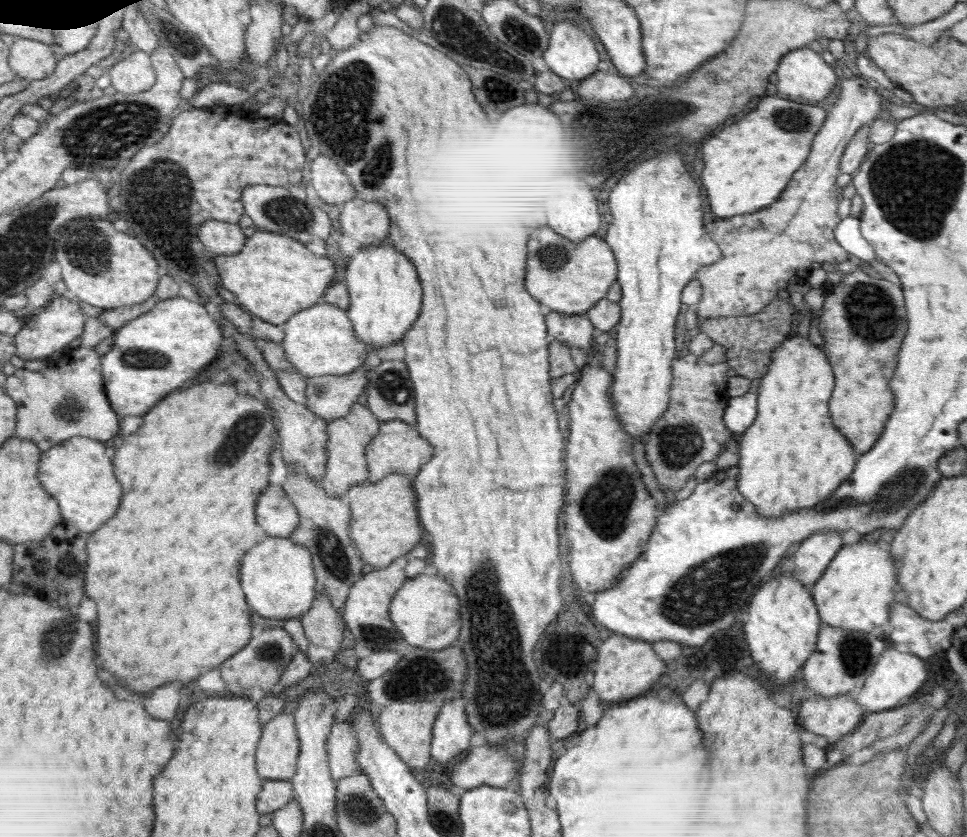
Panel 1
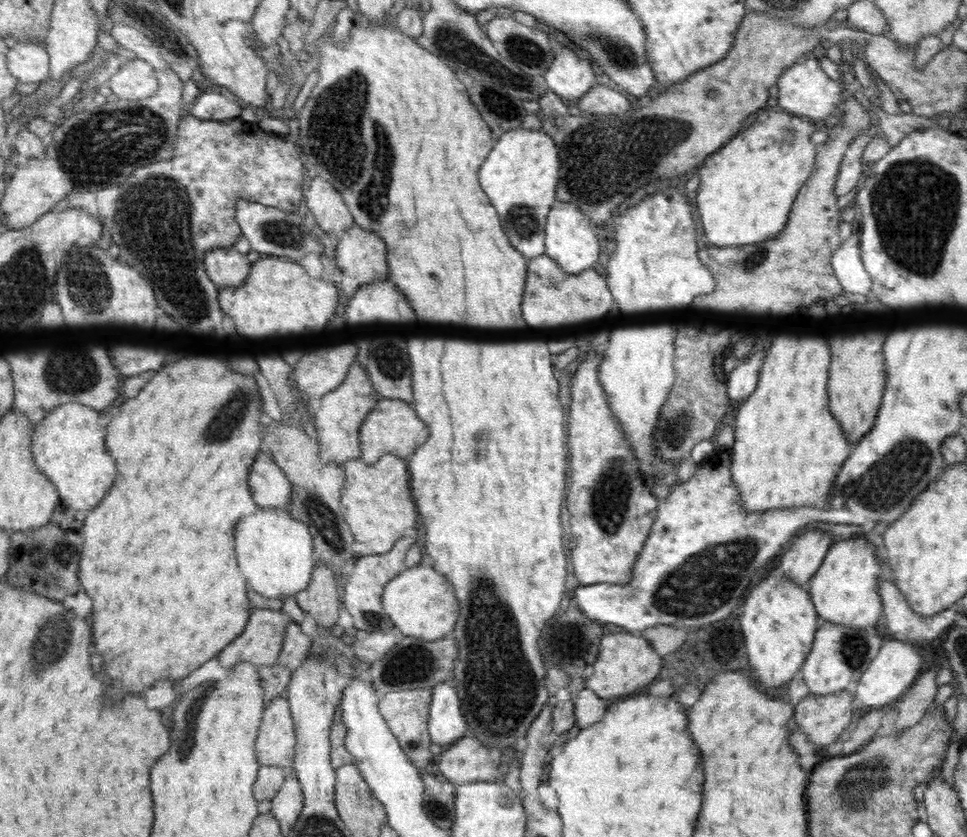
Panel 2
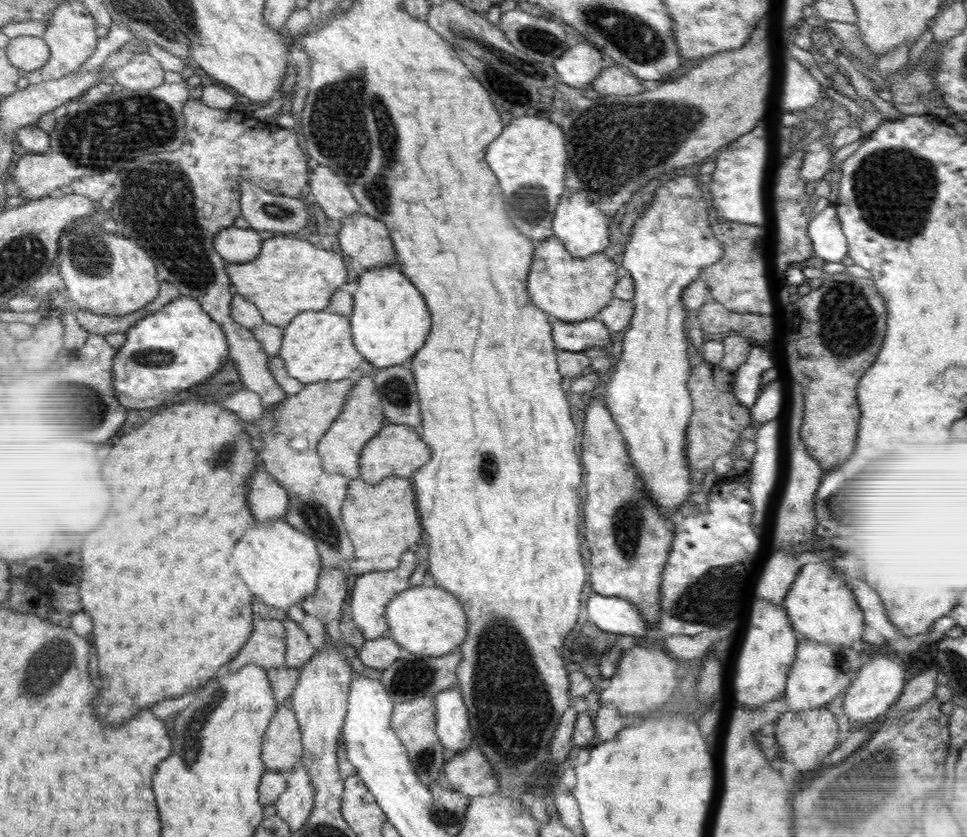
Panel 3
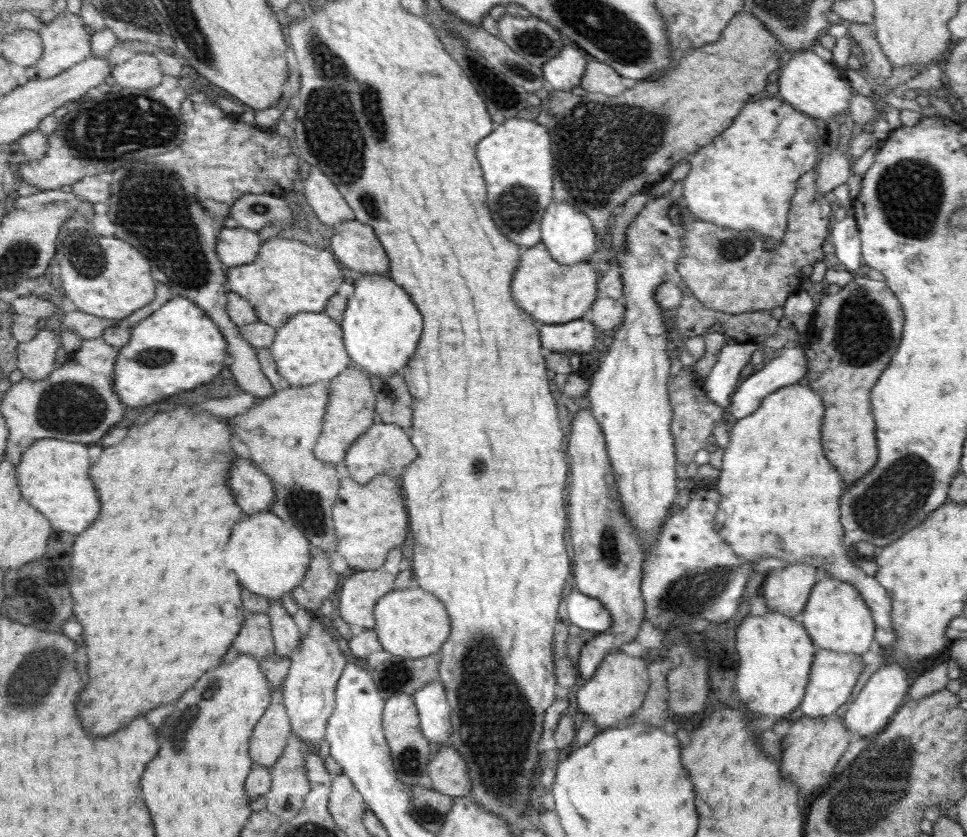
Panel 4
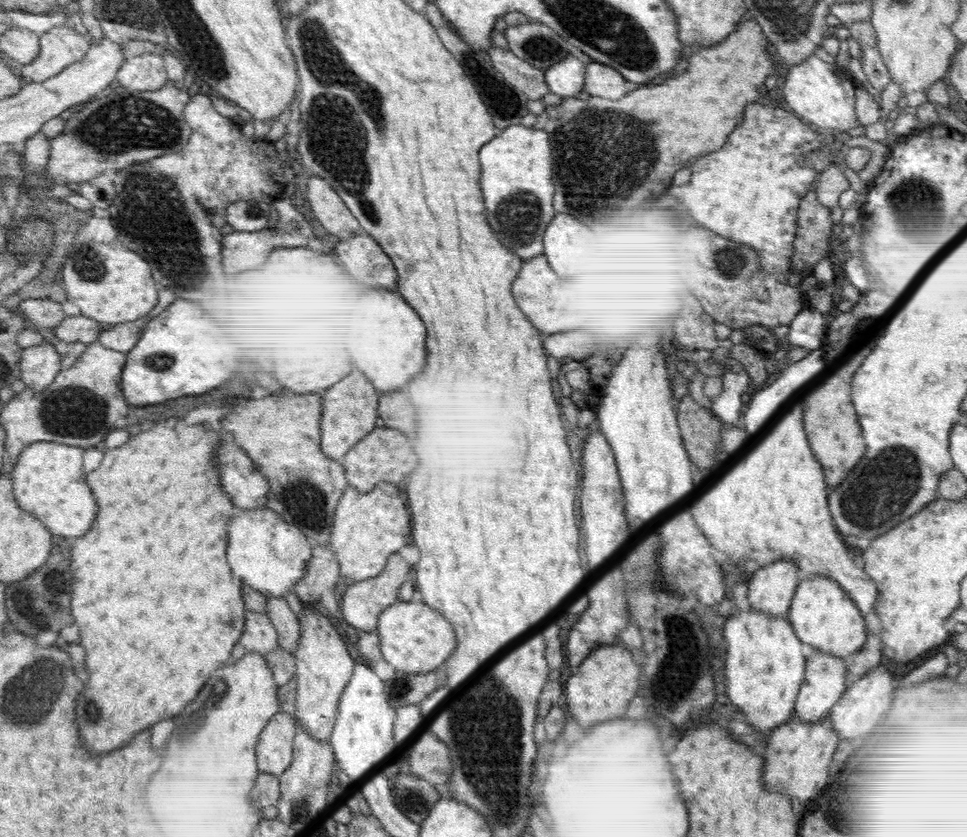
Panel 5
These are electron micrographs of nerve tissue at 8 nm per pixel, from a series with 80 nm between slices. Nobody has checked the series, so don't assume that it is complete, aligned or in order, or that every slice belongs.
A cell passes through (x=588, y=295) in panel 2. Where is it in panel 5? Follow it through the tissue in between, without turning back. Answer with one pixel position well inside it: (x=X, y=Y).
(x=554, y=305)

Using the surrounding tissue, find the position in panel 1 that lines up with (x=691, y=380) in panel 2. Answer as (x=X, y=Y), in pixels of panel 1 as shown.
(x=691, y=403)

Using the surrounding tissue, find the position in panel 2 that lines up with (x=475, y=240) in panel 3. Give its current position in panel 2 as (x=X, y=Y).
(x=466, y=263)

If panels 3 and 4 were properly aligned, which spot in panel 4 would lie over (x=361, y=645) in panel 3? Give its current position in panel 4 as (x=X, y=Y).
(x=352, y=644)

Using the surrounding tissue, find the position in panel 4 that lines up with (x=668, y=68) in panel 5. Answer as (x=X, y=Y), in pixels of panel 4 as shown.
(x=665, y=65)

